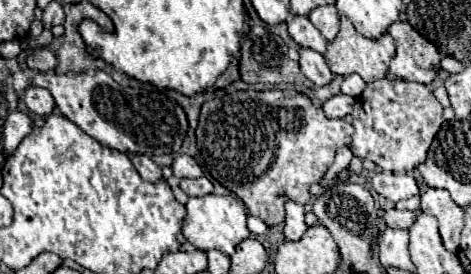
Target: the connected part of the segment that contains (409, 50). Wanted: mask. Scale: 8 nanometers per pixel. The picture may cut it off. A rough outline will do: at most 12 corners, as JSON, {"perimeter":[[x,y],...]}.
{"perimeter":[[396,21],[388,33],[396,41],[390,73],[424,85],[436,77],[444,55]]}

